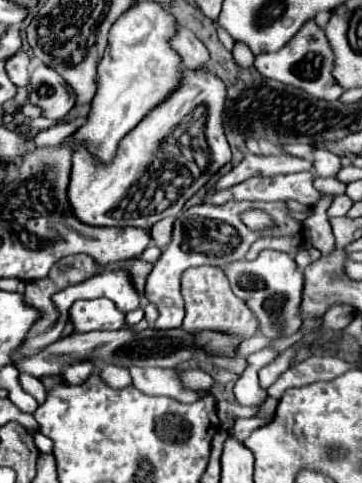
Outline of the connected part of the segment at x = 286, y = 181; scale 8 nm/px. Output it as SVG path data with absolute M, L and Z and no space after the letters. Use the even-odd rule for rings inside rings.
M313 172L249 178L233 188L227 188L225 192L217 192L213 196L213 204L225 204L231 200L255 202L259 198L283 198L283 202L295 200L299 204L317 204L323 194L313 186L313 180Z

